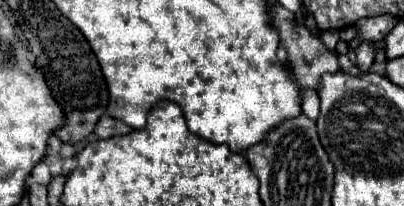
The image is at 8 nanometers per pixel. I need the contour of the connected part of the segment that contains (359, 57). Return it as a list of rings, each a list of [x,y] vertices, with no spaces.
[[[362,42],[362,44],[356,48],[356,68],[364,74],[364,72],[370,70],[372,62],[374,62],[374,52],[372,52],[372,48],[370,48],[368,42]]]

